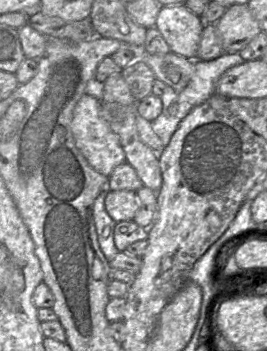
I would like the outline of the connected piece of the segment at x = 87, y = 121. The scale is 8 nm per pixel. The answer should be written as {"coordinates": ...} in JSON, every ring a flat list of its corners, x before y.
{"coordinates":[[87,93,84,94,73,110,71,131,77,148,86,158,88,164,97,172,109,177,118,165,126,161,126,156,119,136,100,116,100,108,100,100]]}

